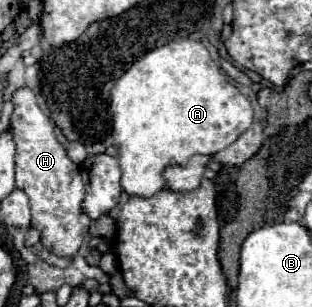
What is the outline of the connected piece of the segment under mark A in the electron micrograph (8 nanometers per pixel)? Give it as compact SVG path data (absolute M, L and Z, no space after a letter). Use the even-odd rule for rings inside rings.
M177 39L149 51L135 61L111 89L113 139L123 177L121 187L129 195L151 197L165 187L161 171L167 165L185 165L193 155L213 155L235 143L253 123L251 101L229 81L211 59L207 47L197 39Z

